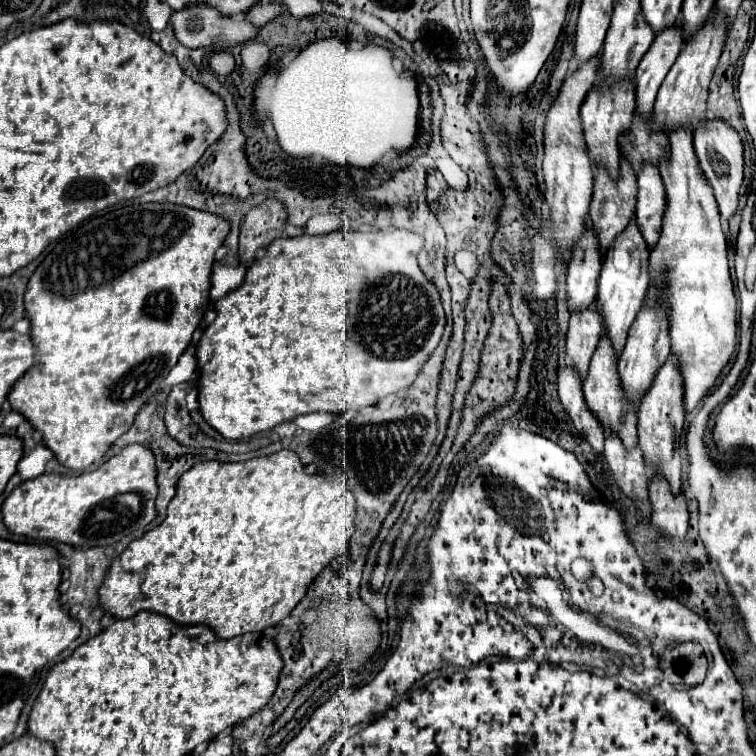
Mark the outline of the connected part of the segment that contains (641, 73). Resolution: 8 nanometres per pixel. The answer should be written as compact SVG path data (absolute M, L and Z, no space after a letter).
M671 28L659 34L659 38L653 40L651 50L643 56L643 62L639 64L639 70L635 72L635 102L637 102L637 114L651 118L655 94L667 76L667 70L675 64L675 58L681 50L683 42L679 42L679 30Z

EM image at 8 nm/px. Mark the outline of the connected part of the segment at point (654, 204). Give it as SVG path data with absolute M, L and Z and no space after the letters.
M643 170L637 178L637 226L647 242L653 248L659 240L659 226L663 216L663 182L659 170Z

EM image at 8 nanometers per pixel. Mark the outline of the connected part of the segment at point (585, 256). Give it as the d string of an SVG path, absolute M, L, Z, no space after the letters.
M589 224L587 234L583 234L583 242L579 242L579 250L575 250L575 258L571 258L571 266L567 270L567 310L571 316L581 314L595 302L599 272L599 244L595 242L595 234Z

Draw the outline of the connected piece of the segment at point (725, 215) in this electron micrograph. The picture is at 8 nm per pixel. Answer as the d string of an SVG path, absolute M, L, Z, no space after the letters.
M707 120L705 126L701 126L695 134L695 154L699 158L701 172L707 180L707 184L715 192L715 200L719 206L719 214L723 220L731 220L735 212L739 210L739 190L743 184L743 146L737 132L727 126L725 122L711 122Z

